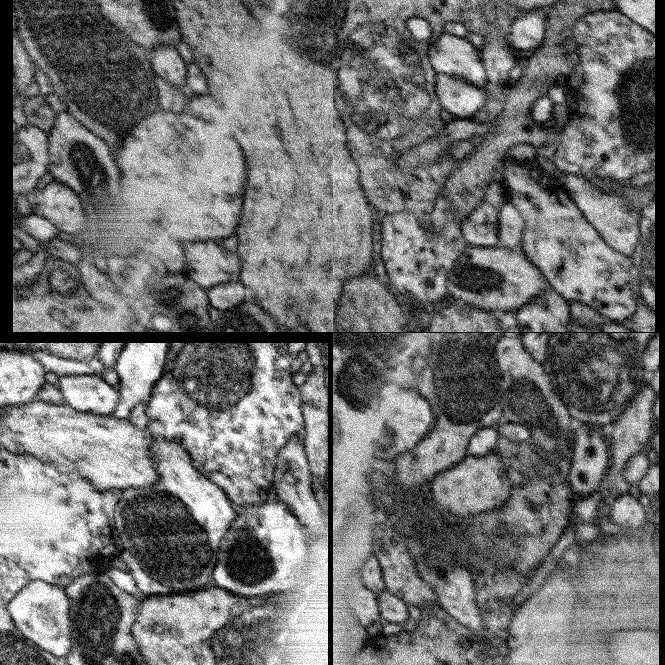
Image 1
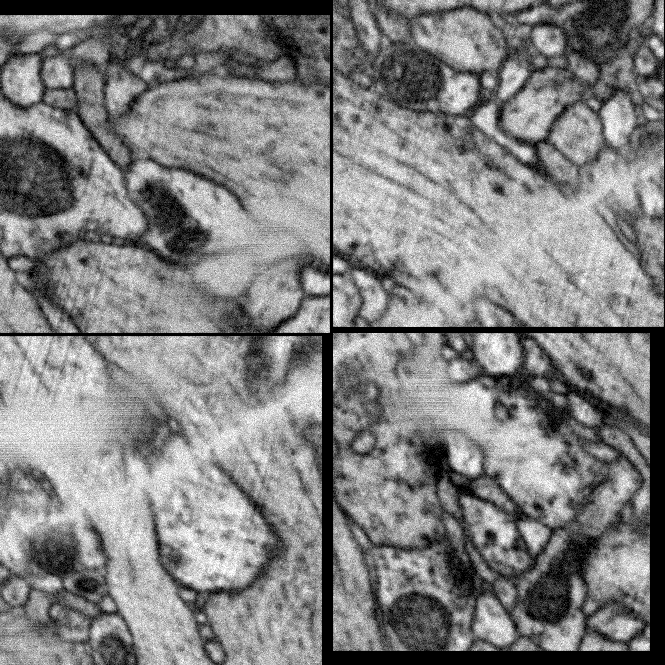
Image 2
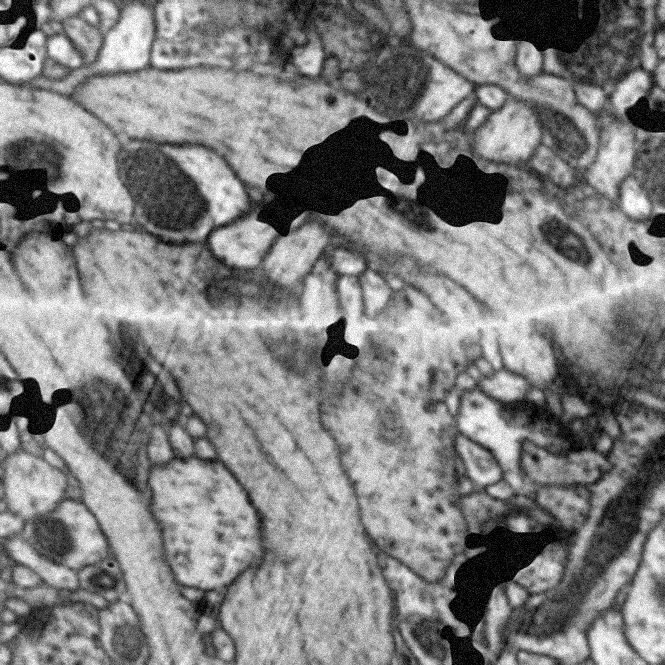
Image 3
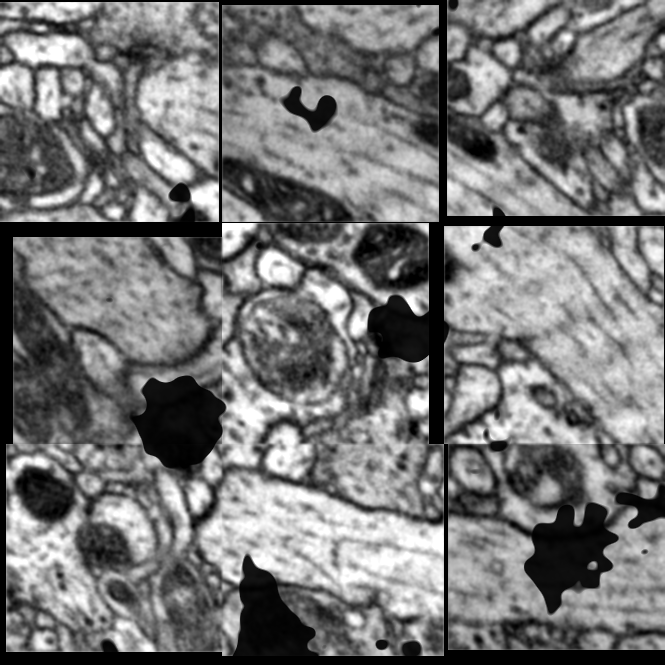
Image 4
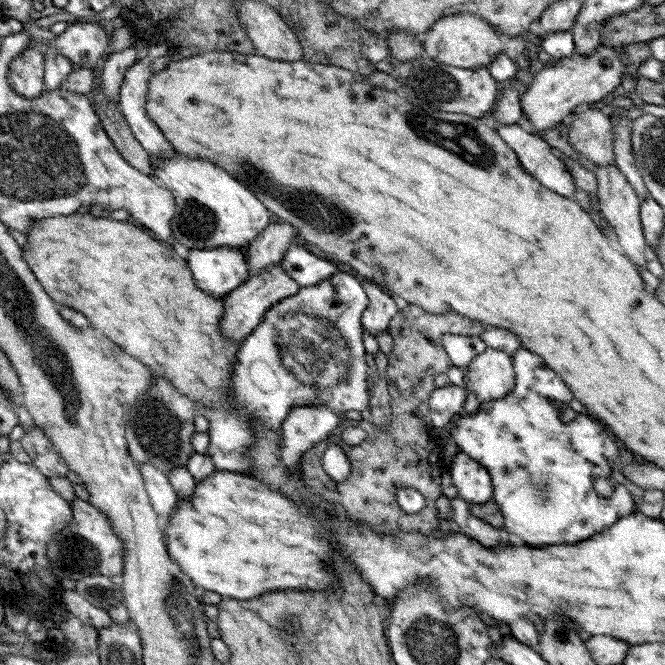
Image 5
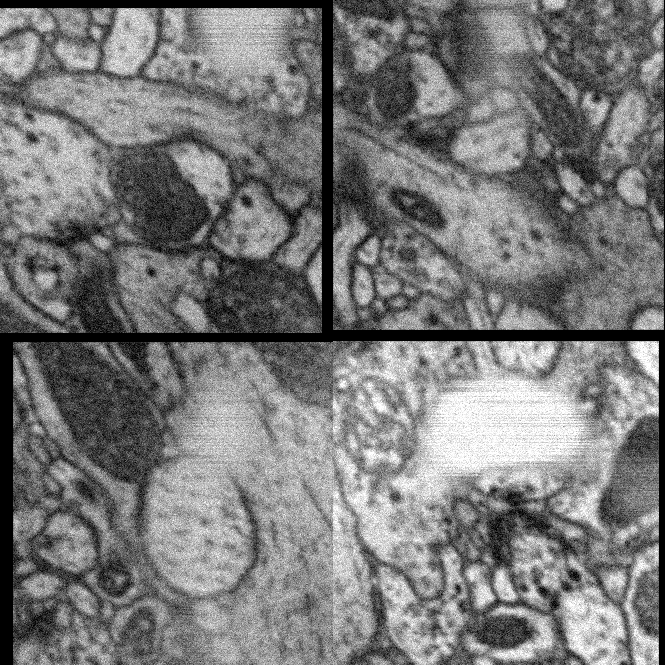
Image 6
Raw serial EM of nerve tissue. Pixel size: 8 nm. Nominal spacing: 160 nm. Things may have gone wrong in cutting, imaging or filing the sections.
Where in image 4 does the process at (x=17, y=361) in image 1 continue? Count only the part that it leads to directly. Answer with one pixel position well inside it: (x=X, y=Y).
(x=16, y=83)

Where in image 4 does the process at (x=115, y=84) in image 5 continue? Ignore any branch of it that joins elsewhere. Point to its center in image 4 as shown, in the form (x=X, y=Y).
(x=100, y=108)

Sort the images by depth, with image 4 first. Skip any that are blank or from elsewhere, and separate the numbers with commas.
4, 5, 2, 3, 6, 1

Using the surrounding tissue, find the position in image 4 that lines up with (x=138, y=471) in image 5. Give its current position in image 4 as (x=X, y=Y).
(x=144, y=458)

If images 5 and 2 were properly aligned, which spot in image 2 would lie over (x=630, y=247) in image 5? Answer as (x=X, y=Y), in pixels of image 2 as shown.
(x=634, y=238)

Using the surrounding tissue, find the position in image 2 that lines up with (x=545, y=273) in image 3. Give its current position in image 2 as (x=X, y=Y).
(x=556, y=262)

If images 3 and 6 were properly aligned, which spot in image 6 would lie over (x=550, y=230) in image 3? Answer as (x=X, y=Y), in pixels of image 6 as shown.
(x=556, y=227)

